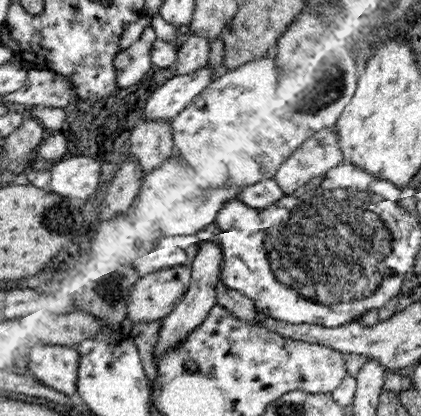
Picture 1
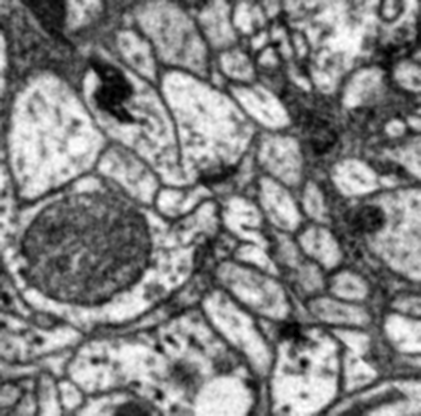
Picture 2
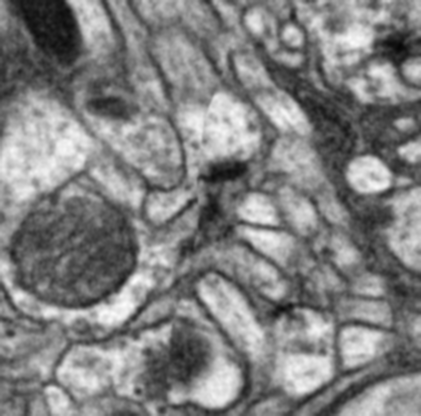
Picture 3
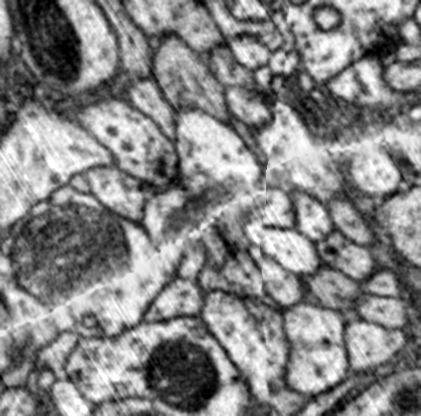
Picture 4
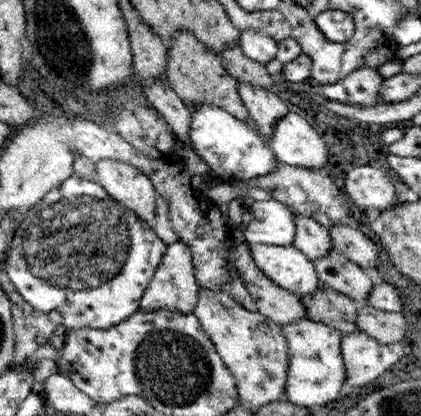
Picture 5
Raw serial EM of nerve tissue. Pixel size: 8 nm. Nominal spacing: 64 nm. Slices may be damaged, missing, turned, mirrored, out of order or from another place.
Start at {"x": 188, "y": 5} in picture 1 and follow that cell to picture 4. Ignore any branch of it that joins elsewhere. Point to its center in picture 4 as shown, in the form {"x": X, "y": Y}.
{"x": 247, "y": 52}

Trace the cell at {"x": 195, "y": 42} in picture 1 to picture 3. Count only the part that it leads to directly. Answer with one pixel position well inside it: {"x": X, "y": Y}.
{"x": 255, "y": 73}

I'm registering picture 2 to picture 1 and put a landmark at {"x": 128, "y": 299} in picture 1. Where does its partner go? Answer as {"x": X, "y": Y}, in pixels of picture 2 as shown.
{"x": 286, "y": 298}

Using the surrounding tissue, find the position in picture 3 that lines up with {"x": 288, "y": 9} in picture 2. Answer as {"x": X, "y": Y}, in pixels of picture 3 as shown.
{"x": 301, "y": 6}

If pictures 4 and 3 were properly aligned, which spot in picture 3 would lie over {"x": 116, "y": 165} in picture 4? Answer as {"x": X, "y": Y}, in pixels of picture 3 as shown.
{"x": 121, "y": 164}

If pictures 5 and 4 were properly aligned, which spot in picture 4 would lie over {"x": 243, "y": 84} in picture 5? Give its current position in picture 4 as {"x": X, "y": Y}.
{"x": 235, "y": 97}

